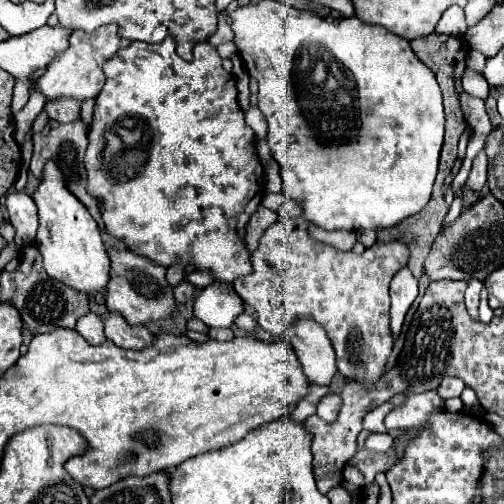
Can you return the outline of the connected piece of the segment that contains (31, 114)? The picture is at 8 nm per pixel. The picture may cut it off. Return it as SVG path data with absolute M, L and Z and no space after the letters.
M36 70L36 78L32 78L30 100L28 100L28 104L16 114L16 118L14 118L14 122L16 122L16 134L14 134L14 136L16 136L18 144L24 142L24 134L26 134L26 130L32 126L34 118L42 112L42 108L44 108L44 104L46 104L44 94L40 94L40 90L36 90L36 80L40 78L40 74L44 74L44 70Z

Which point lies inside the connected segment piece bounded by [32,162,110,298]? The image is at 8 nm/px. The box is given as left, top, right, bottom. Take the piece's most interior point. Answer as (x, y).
(68, 237)

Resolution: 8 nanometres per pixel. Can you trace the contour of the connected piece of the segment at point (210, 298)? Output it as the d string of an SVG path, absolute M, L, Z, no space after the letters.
M212 282L194 300L194 318L212 328L230 328L240 312L244 302L230 284Z

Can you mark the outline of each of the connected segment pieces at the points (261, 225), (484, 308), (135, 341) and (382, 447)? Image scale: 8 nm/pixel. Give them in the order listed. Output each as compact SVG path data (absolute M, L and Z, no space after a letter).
M260 206L260 208L256 210L256 214L254 214L254 216L250 218L250 222L248 222L246 238L244 238L246 248L248 248L250 252L254 252L254 250L258 248L258 242L260 242L264 230L266 230L268 226L272 226L274 222L276 222L276 214L274 214L272 210L268 210L268 208L264 208L264 206Z
M485 287L481 291L481 300L479 305L479 319L483 323L489 323L493 317L493 310L488 304L488 292Z
M110 312L104 318L104 334L120 348L140 350L152 342L152 334L144 326L130 326L120 314Z
M372 432L366 440L366 448L368 450L376 450L376 452L386 452L390 446L392 446L394 438L390 434L376 434Z

